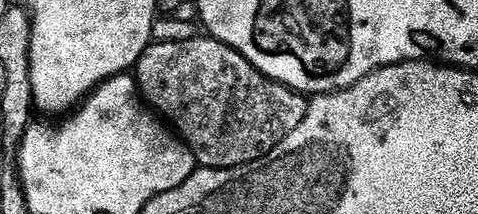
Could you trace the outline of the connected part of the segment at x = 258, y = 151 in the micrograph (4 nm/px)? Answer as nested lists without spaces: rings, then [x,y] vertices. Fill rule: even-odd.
[[[208,36],[178,42],[153,42],[137,61],[135,77],[142,99],[171,123],[182,143],[195,156],[198,167],[207,170],[239,168],[266,158],[284,138],[299,128],[299,124],[303,124],[310,103],[306,95],[263,76],[263,72],[256,70],[242,54],[235,52],[235,48]]]

